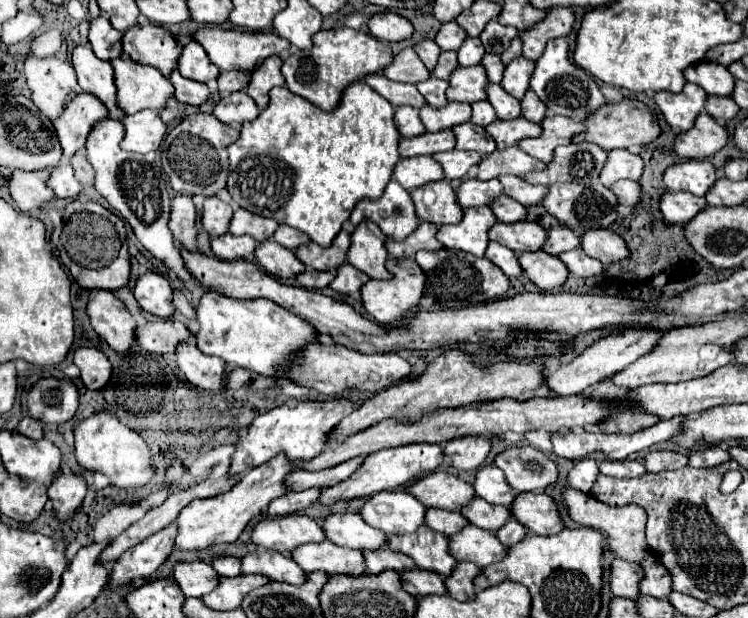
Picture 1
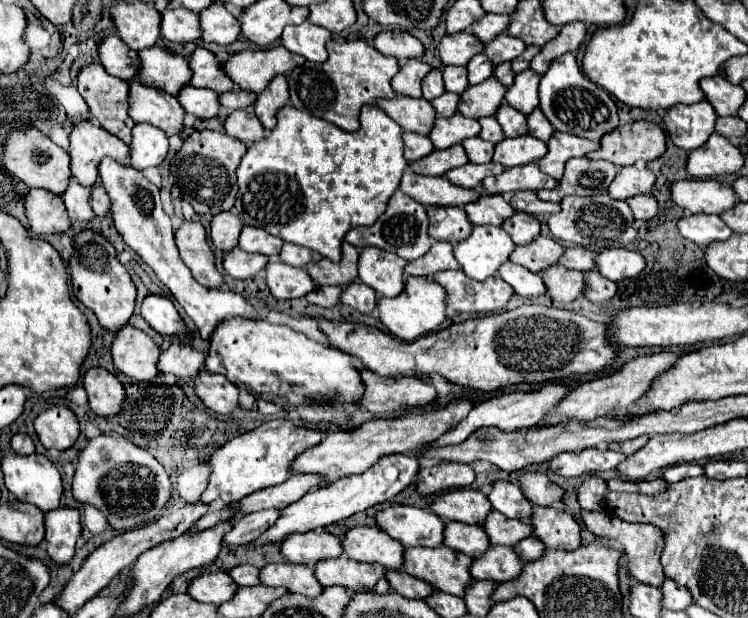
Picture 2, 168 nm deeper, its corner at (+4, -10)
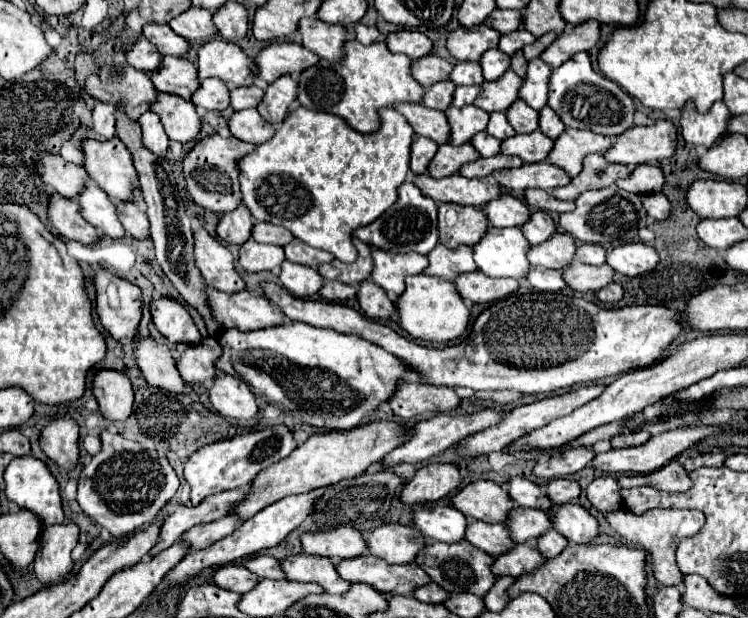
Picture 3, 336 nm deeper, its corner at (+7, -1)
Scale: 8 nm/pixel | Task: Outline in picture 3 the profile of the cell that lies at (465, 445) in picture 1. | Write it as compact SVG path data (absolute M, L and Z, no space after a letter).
M428 464L422 466L416 476L404 486L400 500L404 504L438 502L458 490L460 472L454 464Z

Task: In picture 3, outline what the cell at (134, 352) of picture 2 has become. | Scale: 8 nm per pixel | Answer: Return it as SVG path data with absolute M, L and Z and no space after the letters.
M140 338L136 348L136 362L150 386L182 396L192 392L192 388L180 378L176 358L166 344L158 344L152 338Z

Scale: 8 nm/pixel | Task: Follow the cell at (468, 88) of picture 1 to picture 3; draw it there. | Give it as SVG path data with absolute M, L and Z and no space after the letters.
M508 70L498 82L484 82L484 90L474 104L486 112L506 112L518 100L518 90L522 82L524 80L518 74Z

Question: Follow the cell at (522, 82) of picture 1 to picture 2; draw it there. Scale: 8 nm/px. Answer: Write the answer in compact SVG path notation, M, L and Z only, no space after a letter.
M525 69L521 73L515 75L513 85L509 87L509 91L505 93L505 101L515 107L521 113L529 113L537 107L537 83L539 83L539 75L531 69Z

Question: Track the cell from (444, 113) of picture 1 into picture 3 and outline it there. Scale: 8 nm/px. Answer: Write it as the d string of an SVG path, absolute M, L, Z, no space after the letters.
M450 106L450 110L446 110L446 118L452 126L450 144L462 146L468 144L472 136L486 130L490 114L486 110L480 110L478 106L464 106L464 108Z

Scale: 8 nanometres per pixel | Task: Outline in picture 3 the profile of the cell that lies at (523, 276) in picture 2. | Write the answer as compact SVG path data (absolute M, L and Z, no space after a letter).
M532 266L526 280L530 282L530 286L534 286L536 292L542 294L557 294L568 288L568 284L562 278L562 270L546 270L544 266Z

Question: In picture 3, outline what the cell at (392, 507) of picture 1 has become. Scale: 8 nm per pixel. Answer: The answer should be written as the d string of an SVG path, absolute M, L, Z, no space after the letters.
M418 504L414 506L414 526L432 542L454 544L464 540L468 518L450 506Z

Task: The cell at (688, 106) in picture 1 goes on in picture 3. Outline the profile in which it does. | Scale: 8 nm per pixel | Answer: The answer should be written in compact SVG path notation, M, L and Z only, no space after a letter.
M716 102L710 108L710 114L698 114L694 110L682 110L682 136L694 146L712 148L728 130L728 120L732 118L724 102Z

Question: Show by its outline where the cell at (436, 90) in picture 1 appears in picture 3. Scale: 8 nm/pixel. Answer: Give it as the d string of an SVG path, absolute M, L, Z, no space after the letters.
M458 86L454 92L454 106L462 108L466 104L472 104L476 100L476 96L482 92L482 86Z

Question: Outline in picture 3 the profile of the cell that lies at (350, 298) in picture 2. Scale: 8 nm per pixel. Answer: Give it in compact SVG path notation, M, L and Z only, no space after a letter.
M366 280L360 284L358 302L360 302L360 308L366 312L366 316L370 316L370 318L386 320L396 314L394 300L390 300L388 294L372 280Z

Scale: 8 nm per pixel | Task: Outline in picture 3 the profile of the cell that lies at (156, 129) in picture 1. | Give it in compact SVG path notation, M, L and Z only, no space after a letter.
M146 112L138 118L138 122L142 124L142 134L144 134L146 148L152 150L156 156L164 158L166 150L168 150L168 136L164 132L164 126L162 126L158 114Z

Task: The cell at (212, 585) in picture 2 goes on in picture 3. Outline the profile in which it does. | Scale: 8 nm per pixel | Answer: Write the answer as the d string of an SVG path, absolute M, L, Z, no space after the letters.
M226 564L214 572L216 586L234 590L238 594L250 592L252 588L256 588L258 582L260 582L260 578L254 572L250 572L248 568L244 568L242 564Z

